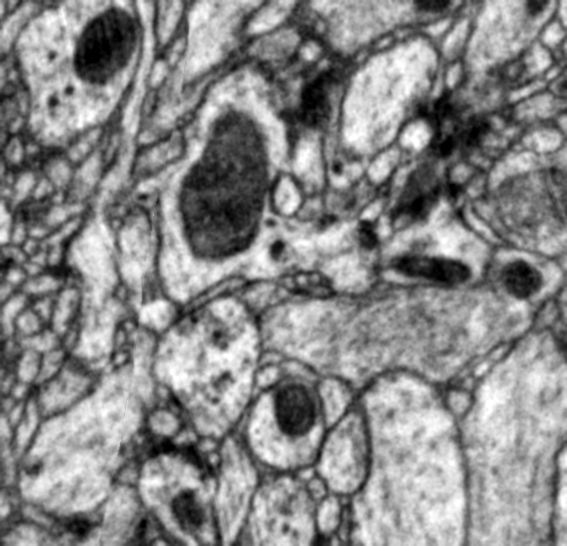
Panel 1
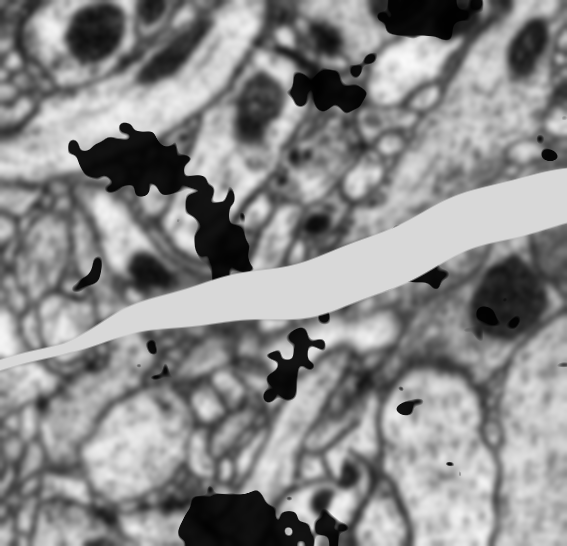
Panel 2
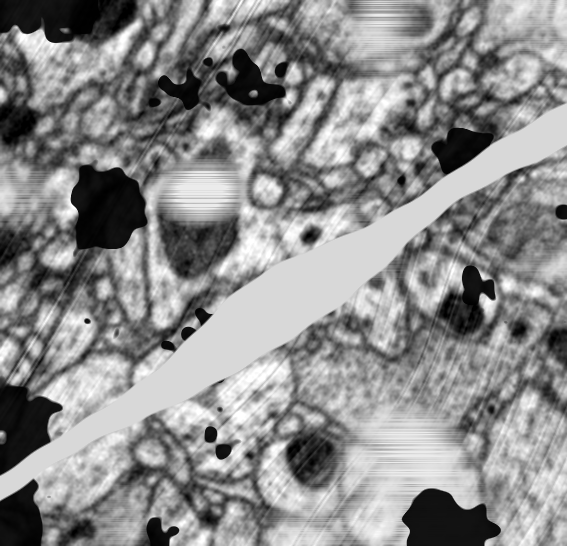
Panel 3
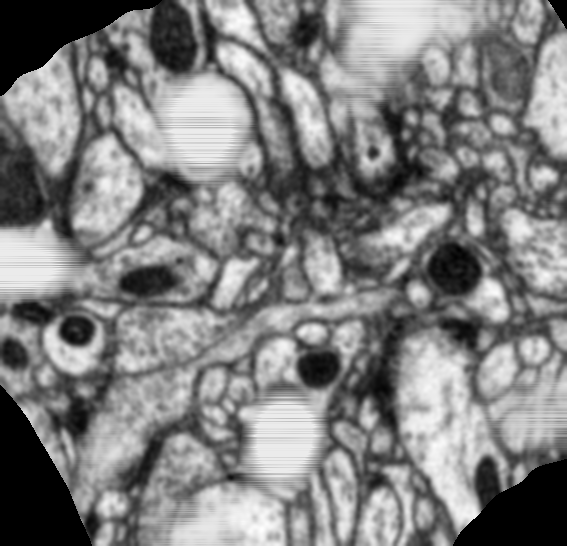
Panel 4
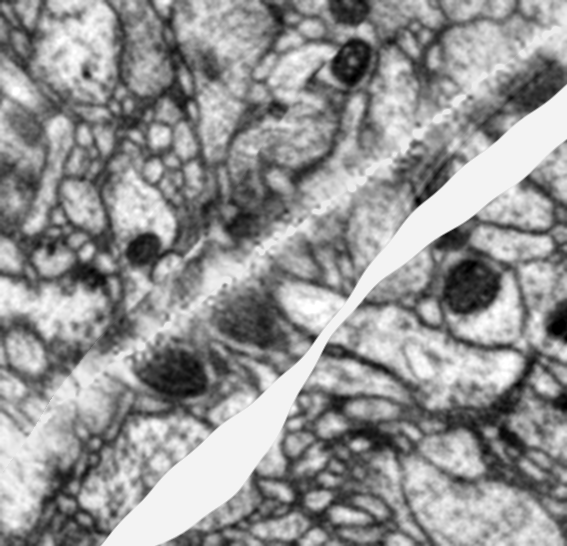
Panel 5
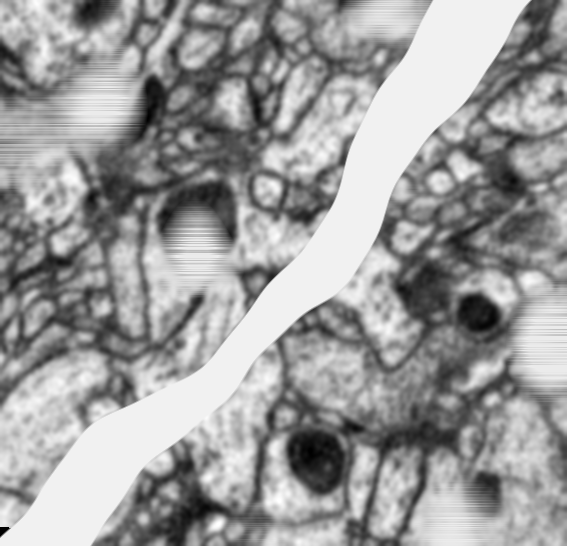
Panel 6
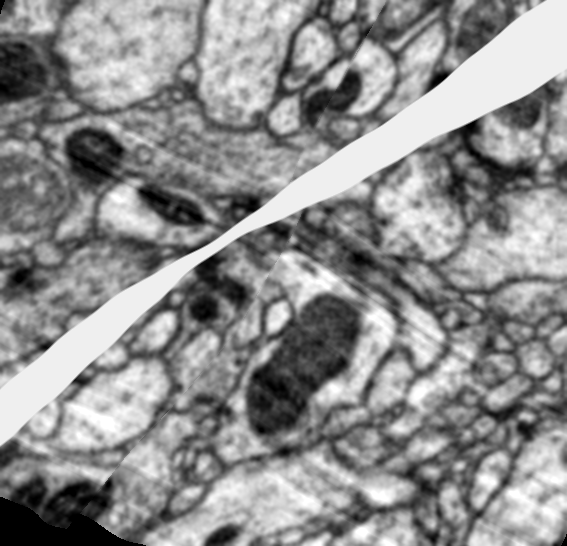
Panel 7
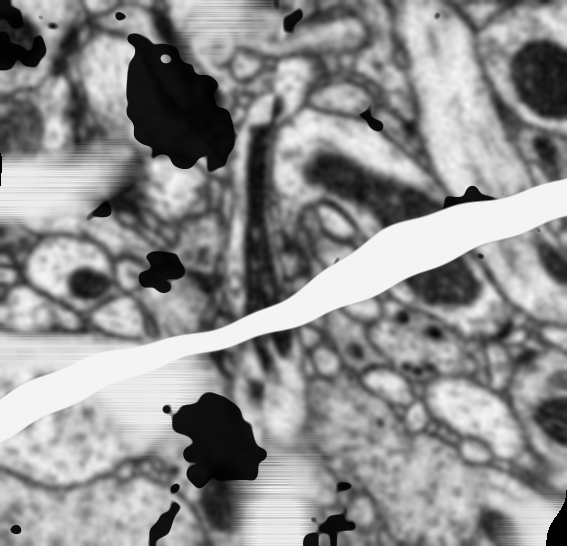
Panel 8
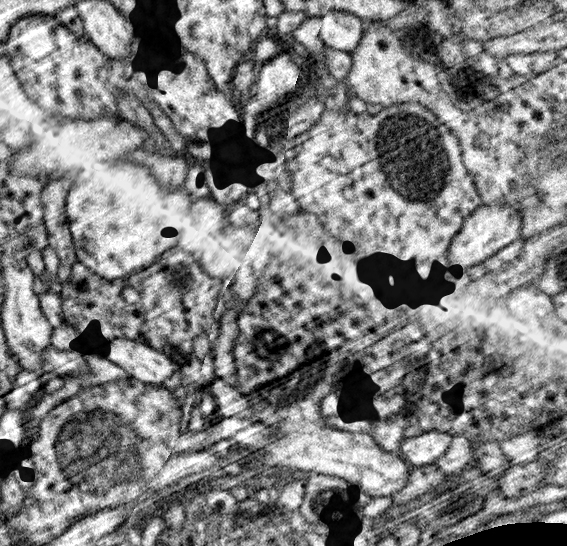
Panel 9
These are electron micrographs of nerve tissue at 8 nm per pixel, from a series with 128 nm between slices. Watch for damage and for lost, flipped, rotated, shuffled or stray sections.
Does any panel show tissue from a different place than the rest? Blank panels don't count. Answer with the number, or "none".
9

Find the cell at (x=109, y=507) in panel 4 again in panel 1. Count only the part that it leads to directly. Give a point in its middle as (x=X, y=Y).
(x=540, y=139)

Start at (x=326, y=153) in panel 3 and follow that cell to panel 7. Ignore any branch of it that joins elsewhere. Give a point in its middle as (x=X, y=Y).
(x=105, y=413)

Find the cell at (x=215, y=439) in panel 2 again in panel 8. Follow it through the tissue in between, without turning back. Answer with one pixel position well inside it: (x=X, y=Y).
(x=200, y=242)

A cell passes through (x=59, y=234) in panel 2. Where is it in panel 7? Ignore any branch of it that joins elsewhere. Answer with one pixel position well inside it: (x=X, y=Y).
(x=500, y=399)

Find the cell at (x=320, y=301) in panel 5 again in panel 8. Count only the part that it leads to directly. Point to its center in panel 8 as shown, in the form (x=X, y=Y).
(x=169, y=187)

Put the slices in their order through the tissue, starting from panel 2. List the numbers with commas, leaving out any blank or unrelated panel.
2, 8, 7, 1, 3, 6, 5, 4

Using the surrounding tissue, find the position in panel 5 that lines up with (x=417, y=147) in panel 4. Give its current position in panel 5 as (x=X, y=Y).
(x=334, y=458)

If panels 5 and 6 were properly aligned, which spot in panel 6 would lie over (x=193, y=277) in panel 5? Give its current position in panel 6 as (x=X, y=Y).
(x=239, y=197)

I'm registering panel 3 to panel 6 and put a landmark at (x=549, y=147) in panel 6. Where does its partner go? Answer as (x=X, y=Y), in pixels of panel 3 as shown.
(x=513, y=119)

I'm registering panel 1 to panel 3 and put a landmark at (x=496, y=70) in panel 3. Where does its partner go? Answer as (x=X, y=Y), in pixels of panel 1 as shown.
(x=500, y=63)

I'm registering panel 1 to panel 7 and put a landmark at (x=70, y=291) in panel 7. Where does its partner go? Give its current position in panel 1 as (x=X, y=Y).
(x=440, y=156)

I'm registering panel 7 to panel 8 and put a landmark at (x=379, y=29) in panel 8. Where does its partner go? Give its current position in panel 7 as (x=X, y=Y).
(x=432, y=447)

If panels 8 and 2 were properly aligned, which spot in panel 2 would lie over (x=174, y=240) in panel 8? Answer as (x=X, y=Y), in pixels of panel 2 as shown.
(x=261, y=425)

